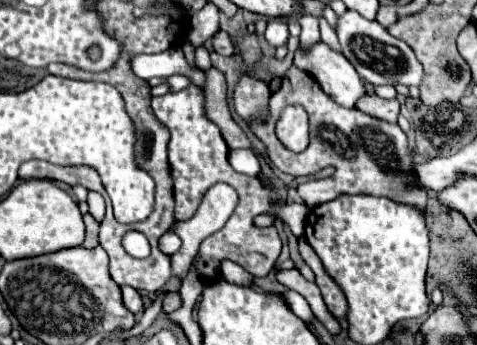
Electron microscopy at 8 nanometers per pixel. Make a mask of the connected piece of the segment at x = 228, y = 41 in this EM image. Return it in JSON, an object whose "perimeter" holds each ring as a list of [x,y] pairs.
{"perimeter":[[[218,32],[214,36],[214,50],[222,56],[232,56],[234,54],[234,44],[232,44],[232,38],[226,34],[226,32]]]}

